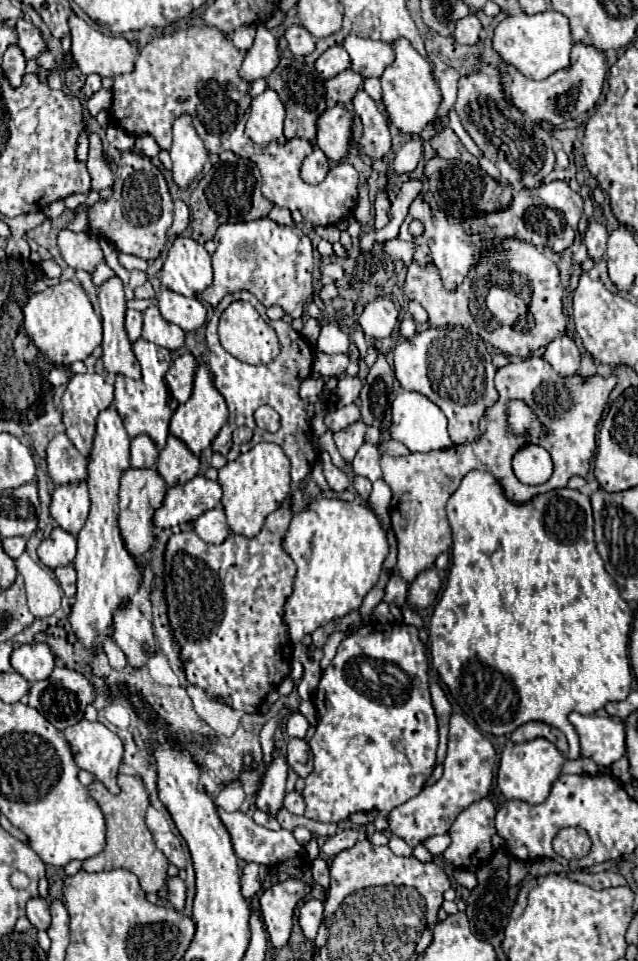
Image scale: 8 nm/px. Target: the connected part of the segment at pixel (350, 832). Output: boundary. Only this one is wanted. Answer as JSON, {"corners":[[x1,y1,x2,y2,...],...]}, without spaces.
{"corners":[[344,829,344,831,336,833,334,837,328,837,326,843,324,843,324,847,322,847,322,851,324,851,326,857,332,859,336,853,352,847,356,841,358,841,358,831,354,831,354,829]]}

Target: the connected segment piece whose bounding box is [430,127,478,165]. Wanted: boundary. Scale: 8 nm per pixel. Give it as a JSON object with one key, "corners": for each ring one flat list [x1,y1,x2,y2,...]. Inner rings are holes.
{"corners":[[446,127,442,133,434,135,430,139,430,145,436,151,436,155,440,155,444,159,460,159,460,161,472,163,472,165,478,163,476,157,462,145,462,141,456,137,456,133,450,127]]}

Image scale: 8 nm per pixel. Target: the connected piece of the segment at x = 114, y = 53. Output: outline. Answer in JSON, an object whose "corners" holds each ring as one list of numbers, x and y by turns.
{"corners":[[74,13,70,15,68,25,70,25,70,37,72,37,72,55,84,75,96,73,100,77,116,77,120,73,130,73,134,69,136,53,134,53,130,41,126,41,124,37,104,35,104,33,92,29,84,19,80,19]]}

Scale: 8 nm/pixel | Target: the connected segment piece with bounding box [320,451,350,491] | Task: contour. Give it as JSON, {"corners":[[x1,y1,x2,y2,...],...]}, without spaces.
{"corners":[[322,451,320,459,322,459,322,463,324,463,324,475,326,475,328,487,334,489,334,491,344,491,344,489,348,489,350,477,330,461,330,455,328,455,326,451]]}

